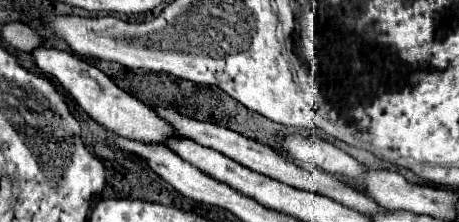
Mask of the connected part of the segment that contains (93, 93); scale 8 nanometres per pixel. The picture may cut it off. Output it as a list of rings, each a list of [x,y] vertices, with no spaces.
[[[37,47],[31,51],[31,55],[33,55],[35,65],[43,73],[55,77],[61,83],[61,87],[79,103],[79,107],[87,111],[87,115],[91,115],[97,123],[113,129],[115,133],[129,139],[147,141],[147,143],[163,143],[165,137],[175,135],[171,125],[163,121],[161,117],[157,117],[153,109],[149,109],[145,103],[141,103],[133,95],[119,89],[103,71],[81,61],[77,55],[59,51],[59,49],[47,49],[47,47]]]

